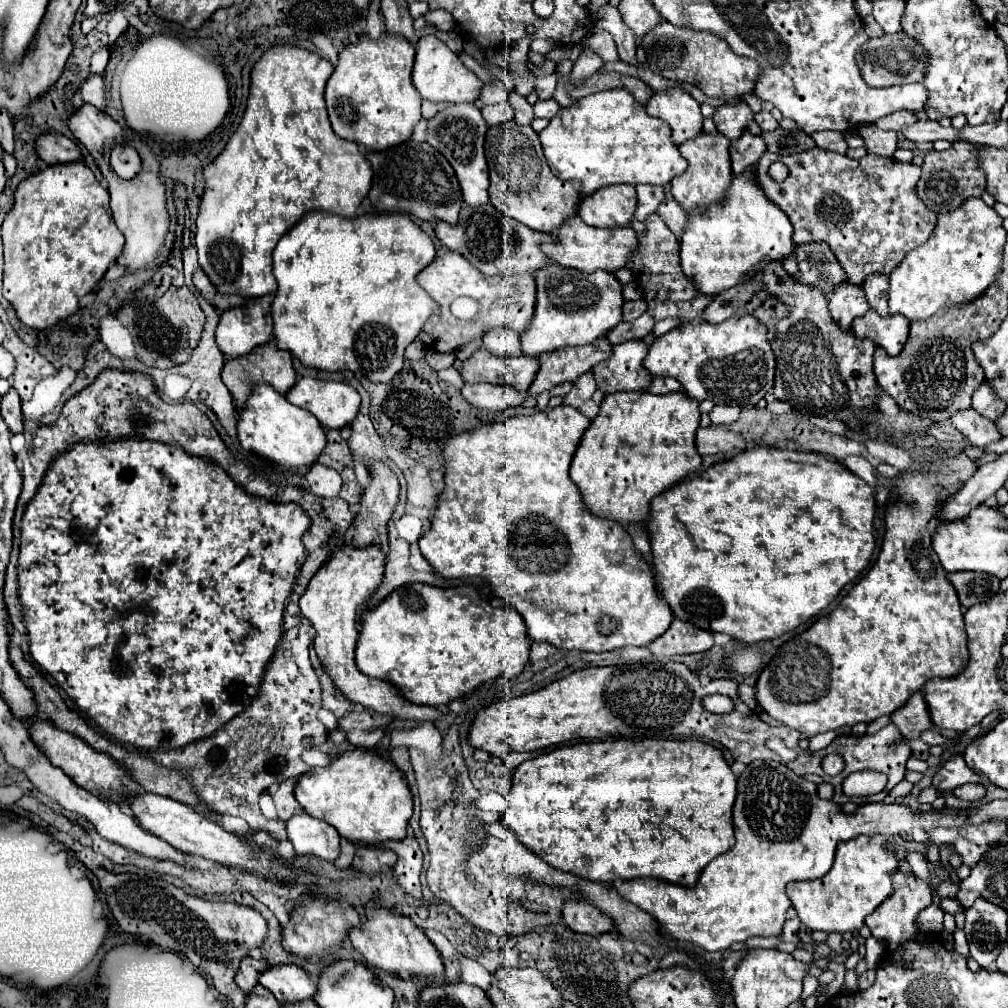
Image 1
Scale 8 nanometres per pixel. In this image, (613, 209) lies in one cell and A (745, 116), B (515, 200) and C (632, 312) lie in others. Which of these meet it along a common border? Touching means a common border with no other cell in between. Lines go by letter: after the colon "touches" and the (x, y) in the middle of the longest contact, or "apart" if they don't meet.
A: apart
B: touches (578, 205)
C: apart

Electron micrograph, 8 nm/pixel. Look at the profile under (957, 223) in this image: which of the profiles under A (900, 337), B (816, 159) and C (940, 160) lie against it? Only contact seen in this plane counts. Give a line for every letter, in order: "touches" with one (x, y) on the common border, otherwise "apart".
A: touches (900, 315)
B: touches (918, 246)
C: touches (959, 205)

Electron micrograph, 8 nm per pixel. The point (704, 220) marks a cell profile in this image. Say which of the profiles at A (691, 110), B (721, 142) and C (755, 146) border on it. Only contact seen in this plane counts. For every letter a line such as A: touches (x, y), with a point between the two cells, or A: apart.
A: apart
B: touches (716, 204)
C: touches (744, 170)

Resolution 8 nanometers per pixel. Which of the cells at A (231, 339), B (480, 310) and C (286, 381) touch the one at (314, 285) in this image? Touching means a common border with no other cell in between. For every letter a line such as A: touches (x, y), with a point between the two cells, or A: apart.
A: touches (272, 322)
B: touches (427, 293)
C: touches (282, 349)

